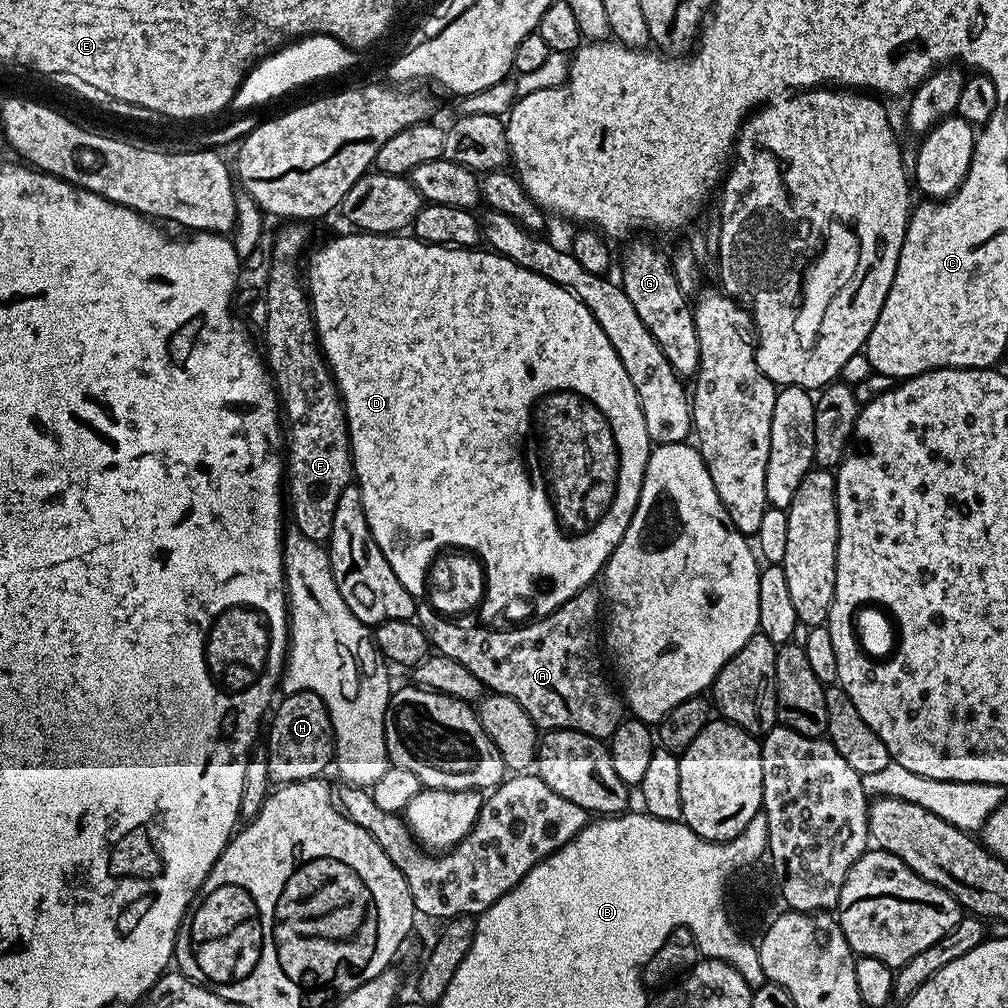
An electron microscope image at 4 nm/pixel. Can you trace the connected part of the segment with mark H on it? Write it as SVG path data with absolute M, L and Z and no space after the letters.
M302 691L287 693L283 698L281 704L279 701L275 705L266 724L268 776L276 786L317 779L323 773L320 771L334 760L332 723L322 698L313 692Z

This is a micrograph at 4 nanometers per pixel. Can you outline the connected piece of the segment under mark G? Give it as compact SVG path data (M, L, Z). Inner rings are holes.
M633 239L624 252L624 280L622 287L626 298L634 302L634 310L638 310L638 318L646 322L646 330L654 334L654 342L662 346L662 354L674 366L676 373L682 378L692 378L700 370L700 343L698 330L692 317L694 311L689 297L679 289L669 260L669 253L660 249L652 240Z

